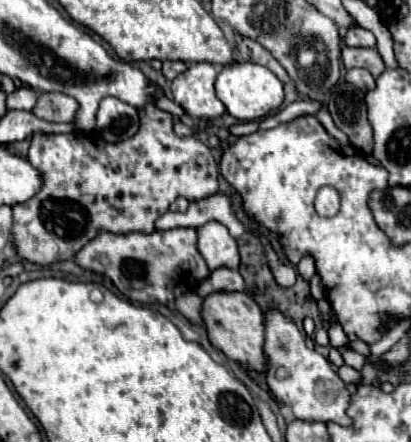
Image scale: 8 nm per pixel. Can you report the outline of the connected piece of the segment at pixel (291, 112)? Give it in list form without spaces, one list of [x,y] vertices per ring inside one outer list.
[[[300,99],[300,101],[294,101],[290,103],[288,107],[284,107],[284,111],[276,113],[274,117],[266,117],[260,121],[260,127],[262,129],[272,129],[280,123],[288,123],[292,119],[296,119],[298,115],[316,115],[318,111],[322,109],[322,103],[318,101],[310,101],[310,99]]]

